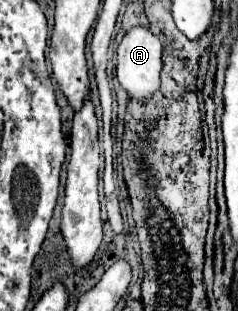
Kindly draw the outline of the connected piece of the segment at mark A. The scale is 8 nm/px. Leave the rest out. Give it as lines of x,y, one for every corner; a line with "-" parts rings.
131,27
117,47
117,77
131,97
147,97
159,89
161,41
149,27

